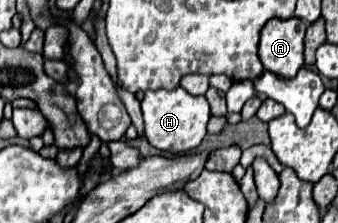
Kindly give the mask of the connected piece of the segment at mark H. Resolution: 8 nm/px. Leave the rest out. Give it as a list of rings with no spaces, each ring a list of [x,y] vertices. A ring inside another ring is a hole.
[[[182,87],[166,91],[146,91],[142,99],[142,115],[146,123],[146,139],[152,147],[170,153],[186,153],[202,143],[206,137],[206,125],[210,119],[210,107],[206,97],[194,97]]]

